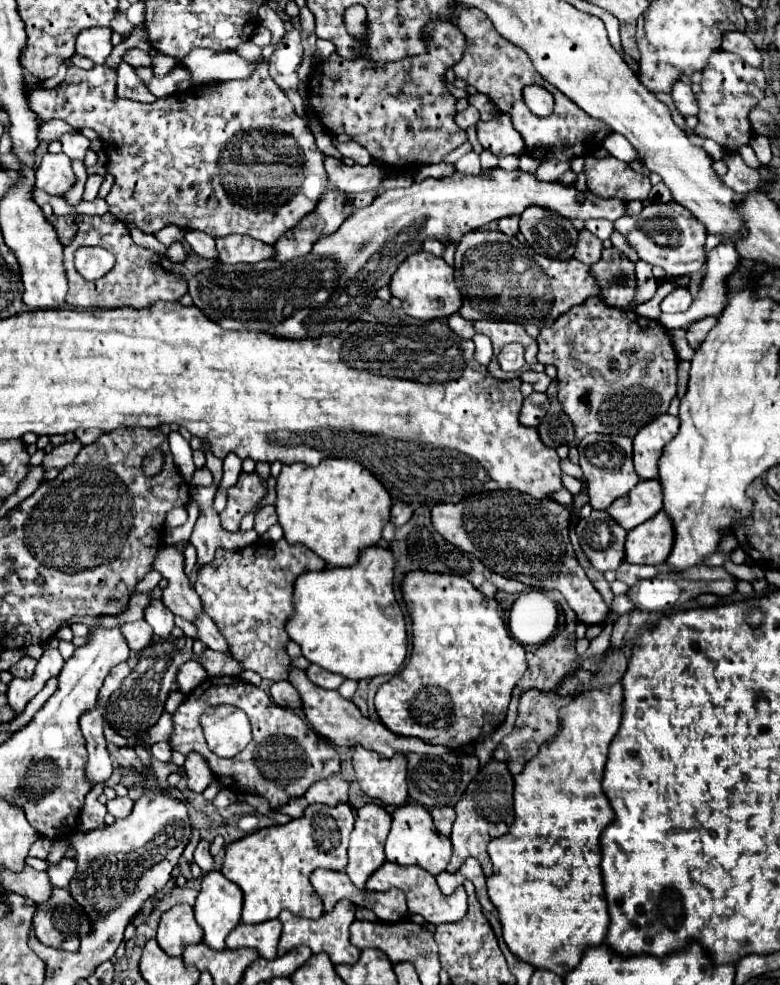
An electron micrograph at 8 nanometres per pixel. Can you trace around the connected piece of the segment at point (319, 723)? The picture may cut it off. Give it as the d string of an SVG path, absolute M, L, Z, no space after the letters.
M289 666L289 682L297 688L297 692L301 694L303 700L303 712L305 718L309 720L309 724L321 734L325 736L331 744L337 746L363 746L367 750L375 750L381 756L389 758L395 752L417 752L417 754L443 754L443 752L451 752L445 746L431 746L421 742L419 738L405 738L405 736L397 736L393 734L389 728L385 728L381 722L371 722L369 718L361 716L359 708L351 702L341 698L341 694L337 694L337 690L325 690L321 686L313 686L313 682L309 682L309 678L305 676L305 670Z

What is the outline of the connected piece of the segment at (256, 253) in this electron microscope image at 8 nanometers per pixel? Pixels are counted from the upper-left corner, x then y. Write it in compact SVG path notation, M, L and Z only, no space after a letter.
M229 234L223 238L217 238L217 258L223 264L239 264L239 262L261 262L269 260L273 256L273 246L253 240L251 236L241 234Z

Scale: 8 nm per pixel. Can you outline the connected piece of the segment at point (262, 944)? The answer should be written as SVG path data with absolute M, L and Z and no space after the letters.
M269 920L261 924L239 924L227 938L227 948L237 950L237 948L253 948L261 954L265 960L275 960L277 958L277 942L281 934L281 922L279 920Z

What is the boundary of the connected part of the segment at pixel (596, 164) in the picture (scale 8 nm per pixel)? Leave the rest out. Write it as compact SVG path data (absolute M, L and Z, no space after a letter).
M586 156L584 168L587 173L589 190L609 198L617 196L621 200L647 200L651 192L651 182L647 176L637 174L613 156L597 160Z

